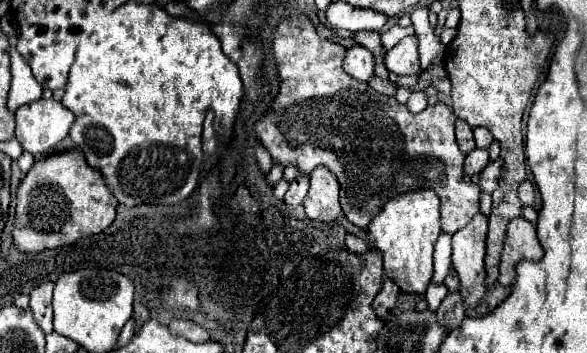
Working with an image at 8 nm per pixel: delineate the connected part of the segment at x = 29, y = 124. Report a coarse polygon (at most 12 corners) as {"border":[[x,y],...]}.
{"border":[[36,100],[16,110],[16,138],[46,154],[68,136],[74,114]]}

